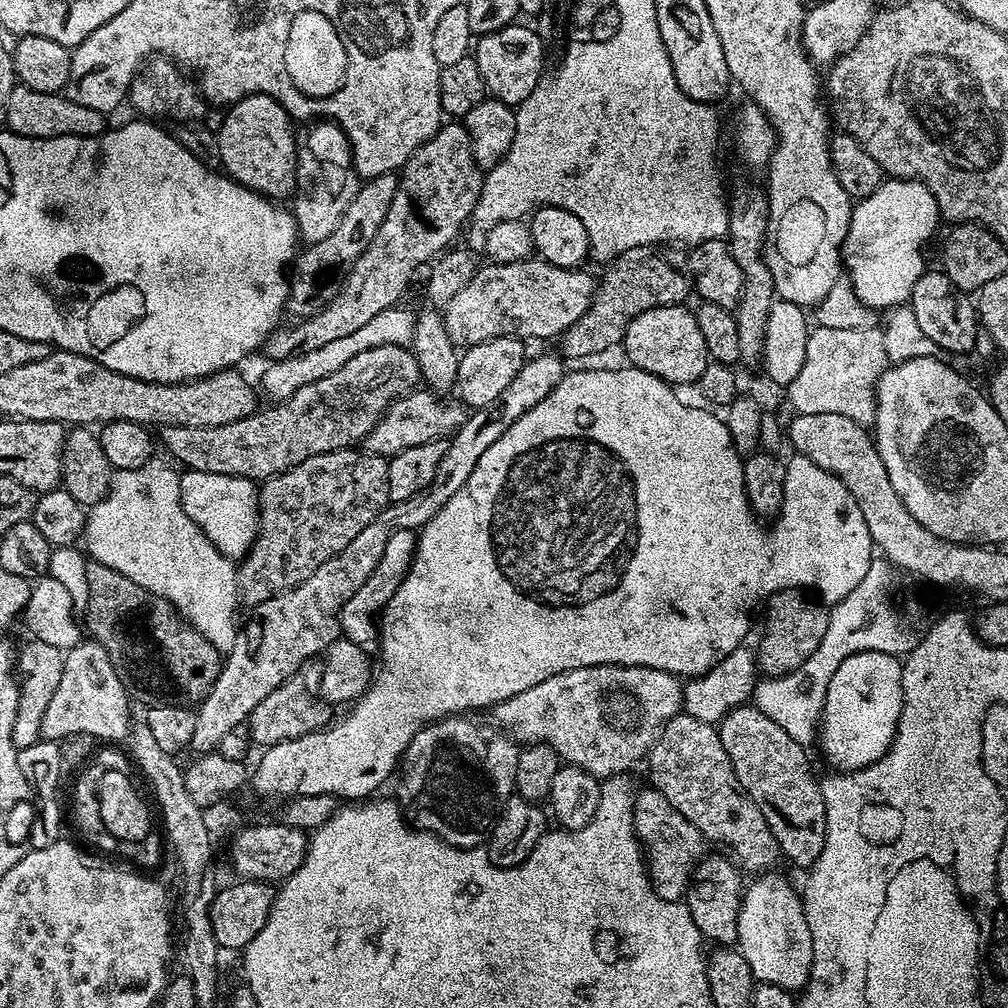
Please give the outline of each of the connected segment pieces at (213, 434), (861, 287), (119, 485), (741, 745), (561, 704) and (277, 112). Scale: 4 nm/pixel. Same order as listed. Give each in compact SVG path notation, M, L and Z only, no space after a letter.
M398 344L374 346L370 350L362 350L362 354L354 354L354 358L350 358L346 366L338 366L334 374L326 374L326 378L318 378L318 382L310 382L302 386L288 400L268 406L272 408L266 409L265 412L257 410L251 416L235 420L226 426L199 428L198 426L166 424L159 429L158 440L159 443L160 440L164 443L165 450L177 460L175 461L177 465L185 464L183 466L185 469L263 482L306 462L306 458L314 458L323 452L333 452L339 448L359 445L370 434L370 430L374 430L374 426L382 418L384 411L395 400L400 400L413 391L421 380L416 357L407 347Z
M885 179L864 200L855 201L842 249L842 264L853 280L858 298L873 310L907 305L914 284L926 270L924 247L942 224L934 194L919 180Z
M153 458L146 466L138 466L138 470L113 471L108 496L102 502L91 505L87 513L82 540L88 543L86 552L91 559L110 566L110 570L118 570L118 574L126 574L126 578L138 582L138 586L160 596L188 623L194 625L217 651L227 654L234 646L238 631L237 565L219 552L214 542L210 542L210 538L206 538L206 534L194 522L194 518L186 514L180 493L181 473L172 468L167 468L159 458Z
M745 704L729 712L719 722L717 732L722 738L722 746L730 755L731 765L734 766L735 777L747 795L758 806L762 816L766 818L771 833L774 834L776 844L781 855L798 868L811 869L818 860L826 840L826 808L822 798L820 780L814 776L810 760L806 754L807 747L791 738L782 726L778 726L767 711Z
M599 664L582 666L554 674L522 694L514 694L495 705L495 723L507 732L517 745L548 744L560 756L564 764L586 770L591 776L607 778L625 775L636 763L647 757L652 744L663 733L666 722L681 715L684 684L681 677L671 676L666 670L654 670L646 666L622 666Z
M247 96L227 109L224 121L218 127L216 141L220 147L220 162L223 171L242 186L267 196L277 202L283 196L291 197L296 189L296 155L298 136L292 133L294 121L287 110L269 96Z

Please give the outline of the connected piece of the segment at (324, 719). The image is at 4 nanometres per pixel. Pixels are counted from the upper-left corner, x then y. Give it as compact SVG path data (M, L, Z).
M309 662L300 671L295 672L285 684L278 686L274 694L266 694L266 698L262 698L258 706L254 706L246 721L246 732L251 743L260 744L259 746L281 744L328 727L334 713L333 709L317 695L319 687L320 668L315 663Z

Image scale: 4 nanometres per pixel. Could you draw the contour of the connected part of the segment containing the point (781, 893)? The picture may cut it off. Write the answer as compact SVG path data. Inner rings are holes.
M769 870L756 880L752 885L745 887L740 901L740 913L738 914L738 938L736 944L738 950L746 958L746 962L752 971L753 981L770 986L780 986L787 992L795 993L803 989L808 982L808 975L812 969L814 958L814 946L812 935L806 922L804 913L804 901L801 893L784 876L779 876L779 871Z

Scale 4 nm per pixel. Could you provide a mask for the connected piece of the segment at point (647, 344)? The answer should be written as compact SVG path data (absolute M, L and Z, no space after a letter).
M675 304L638 314L638 318L630 322L624 335L622 351L628 355L627 363L633 368L646 370L673 386L695 385L702 370L706 370L710 363L710 357L706 342L702 339L702 330L698 330L695 315L686 309L687 307Z

